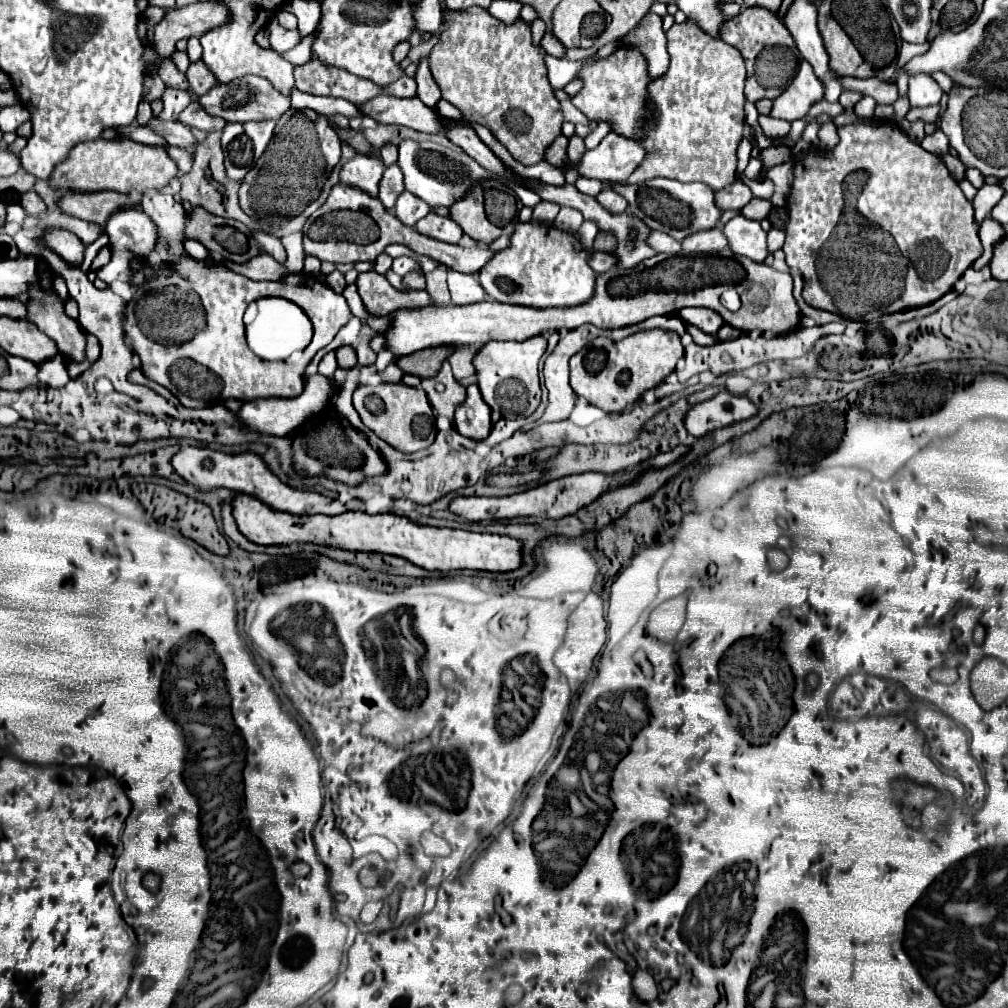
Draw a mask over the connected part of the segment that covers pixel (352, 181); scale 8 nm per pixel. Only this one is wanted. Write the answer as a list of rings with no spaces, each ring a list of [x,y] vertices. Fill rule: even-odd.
[[[356,157],[350,159],[342,171],[340,181],[348,187],[356,187],[360,191],[366,191],[370,197],[378,197],[378,181],[384,173],[382,159],[374,161],[374,157]]]

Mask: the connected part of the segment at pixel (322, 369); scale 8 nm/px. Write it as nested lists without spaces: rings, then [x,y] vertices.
[[[328,353],[328,355],[320,361],[320,365],[318,365],[318,373],[324,375],[324,377],[332,377],[334,371],[336,371],[336,357],[334,357],[334,353]]]

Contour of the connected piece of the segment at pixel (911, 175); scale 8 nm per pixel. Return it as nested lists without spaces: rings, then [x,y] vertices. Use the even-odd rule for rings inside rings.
[[[856,123],[840,127],[838,135],[840,143],[832,151],[814,149],[794,161],[794,181],[788,195],[790,221],[786,225],[786,243],[782,251],[786,253],[786,265],[802,273],[804,301],[816,309],[834,309],[834,301],[826,297],[826,289],[830,291],[830,265],[834,265],[832,273],[840,273],[840,269],[836,271],[836,265],[840,265],[840,245],[826,245],[818,255],[822,241],[826,241],[832,231],[832,237],[840,237],[840,233],[850,229],[872,239],[876,235],[874,225],[878,225],[878,229],[886,229],[886,233],[894,237],[898,253],[906,257],[902,293],[886,305],[886,315],[894,313],[894,309],[904,311],[934,303],[946,295],[962,273],[982,255],[972,203],[952,179],[942,157],[912,143],[900,127],[890,123],[880,123],[878,127]],[[854,171],[868,173],[868,181],[858,197],[858,213],[866,217],[866,221],[860,223],[854,223],[854,219],[846,221],[846,209],[842,213],[842,181]],[[814,257],[818,257],[818,269],[814,269]],[[818,273],[824,289],[818,285]]]

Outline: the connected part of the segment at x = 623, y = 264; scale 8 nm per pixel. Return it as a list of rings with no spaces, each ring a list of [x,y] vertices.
[[[534,185],[532,191],[536,191],[544,201],[552,201],[558,205],[566,205],[572,209],[578,209],[586,221],[594,221],[598,225],[600,231],[610,231],[616,237],[616,249],[612,251],[612,255],[616,257],[616,267],[620,269],[632,269],[638,263],[642,263],[644,259],[650,259],[656,255],[656,251],[648,245],[648,237],[650,237],[650,227],[638,219],[630,209],[622,211],[622,213],[610,213],[608,209],[604,209],[594,197],[582,195],[574,185],[562,185],[562,187],[554,187],[554,185]]]

